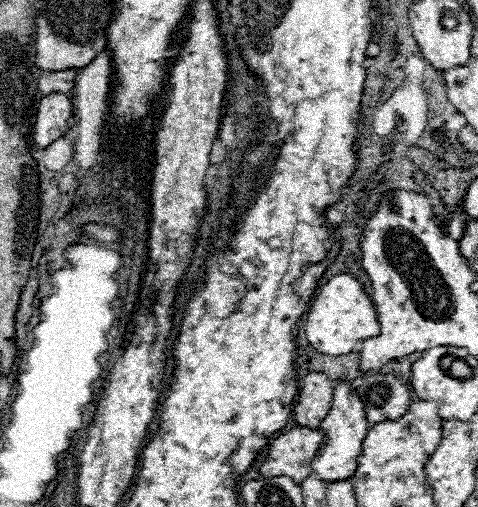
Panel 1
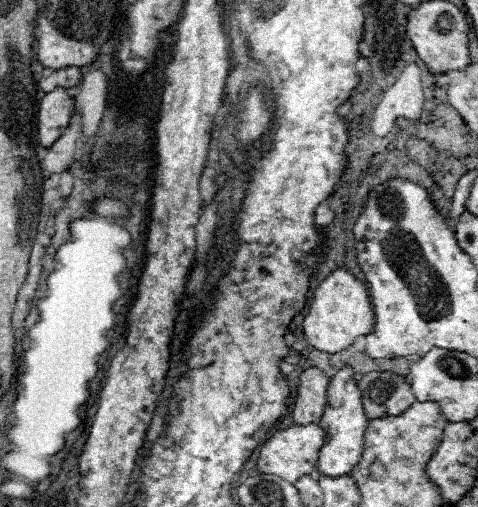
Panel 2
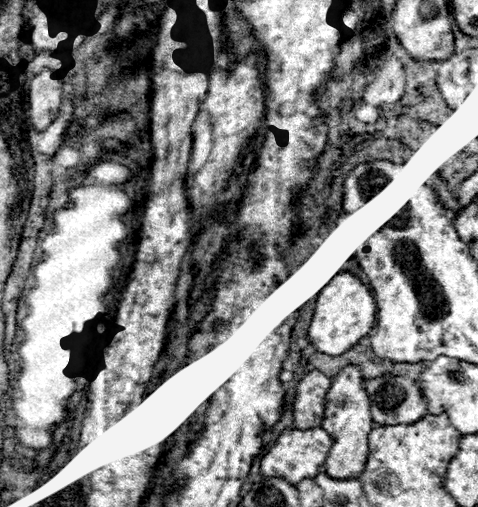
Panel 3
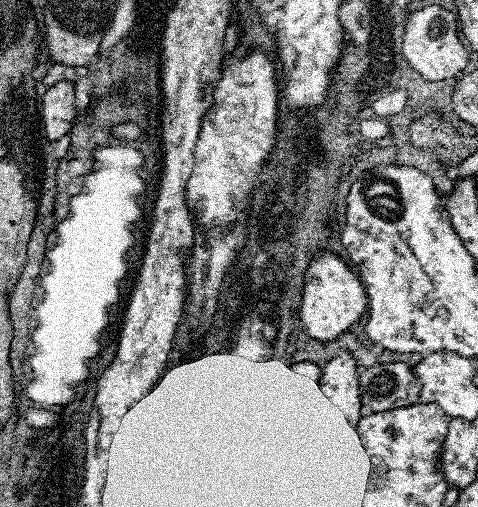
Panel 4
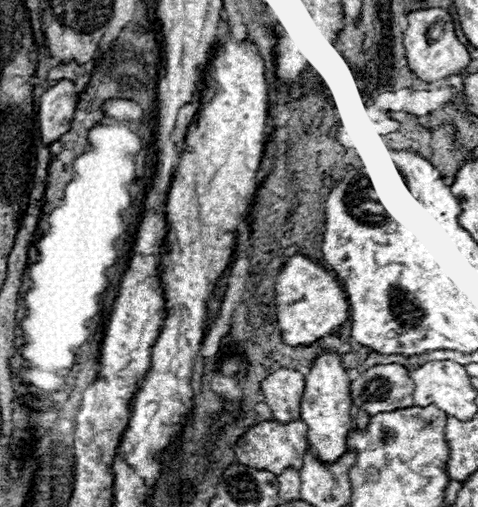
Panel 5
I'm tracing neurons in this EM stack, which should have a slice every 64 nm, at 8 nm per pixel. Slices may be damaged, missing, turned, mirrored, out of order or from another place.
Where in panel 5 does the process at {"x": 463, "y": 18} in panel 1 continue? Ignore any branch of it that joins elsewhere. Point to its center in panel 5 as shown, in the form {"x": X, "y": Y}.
{"x": 432, "y": 52}

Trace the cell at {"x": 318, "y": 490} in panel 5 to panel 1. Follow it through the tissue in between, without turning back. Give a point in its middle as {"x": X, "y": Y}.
{"x": 343, "y": 506}

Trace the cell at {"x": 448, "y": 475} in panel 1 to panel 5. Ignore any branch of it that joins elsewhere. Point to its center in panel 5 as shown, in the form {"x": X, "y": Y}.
{"x": 475, "y": 445}

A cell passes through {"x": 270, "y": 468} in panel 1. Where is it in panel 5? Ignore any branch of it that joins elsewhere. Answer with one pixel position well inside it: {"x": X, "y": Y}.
{"x": 273, "y": 446}

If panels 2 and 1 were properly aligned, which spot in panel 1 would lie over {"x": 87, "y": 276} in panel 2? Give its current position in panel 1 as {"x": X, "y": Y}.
{"x": 87, "y": 276}

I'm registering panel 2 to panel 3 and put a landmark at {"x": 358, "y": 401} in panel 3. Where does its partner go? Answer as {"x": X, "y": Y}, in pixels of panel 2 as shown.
{"x": 351, "y": 393}

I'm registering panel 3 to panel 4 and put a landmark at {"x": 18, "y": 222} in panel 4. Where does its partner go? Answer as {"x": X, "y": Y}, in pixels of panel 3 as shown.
{"x": 10, "y": 212}

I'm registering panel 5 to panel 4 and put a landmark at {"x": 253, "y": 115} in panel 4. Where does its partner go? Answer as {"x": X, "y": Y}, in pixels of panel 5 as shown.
{"x": 241, "y": 124}

